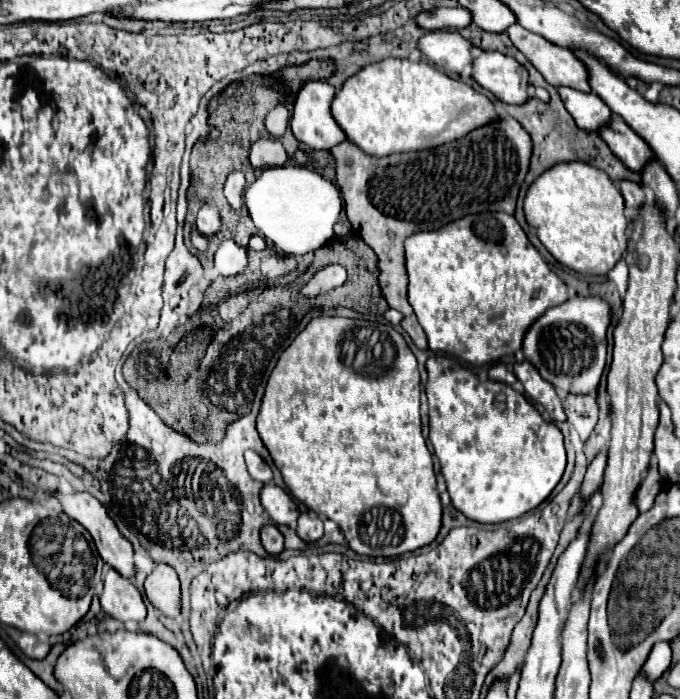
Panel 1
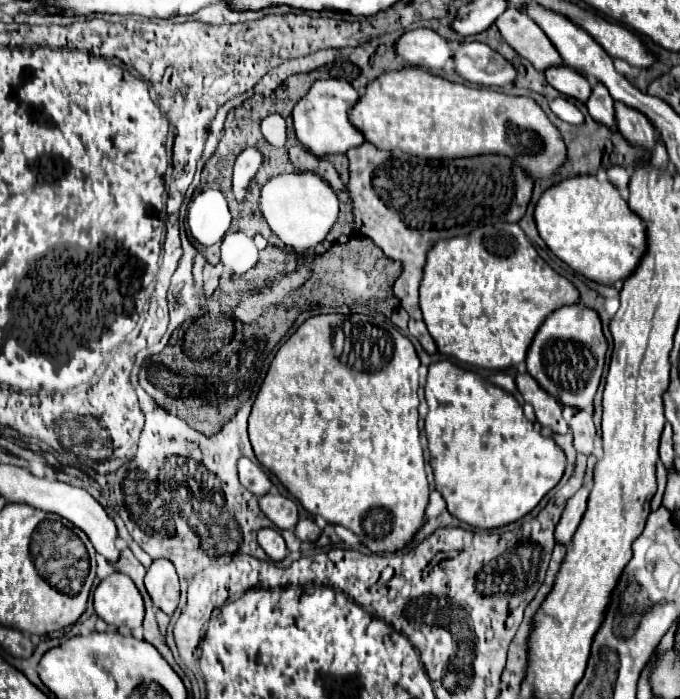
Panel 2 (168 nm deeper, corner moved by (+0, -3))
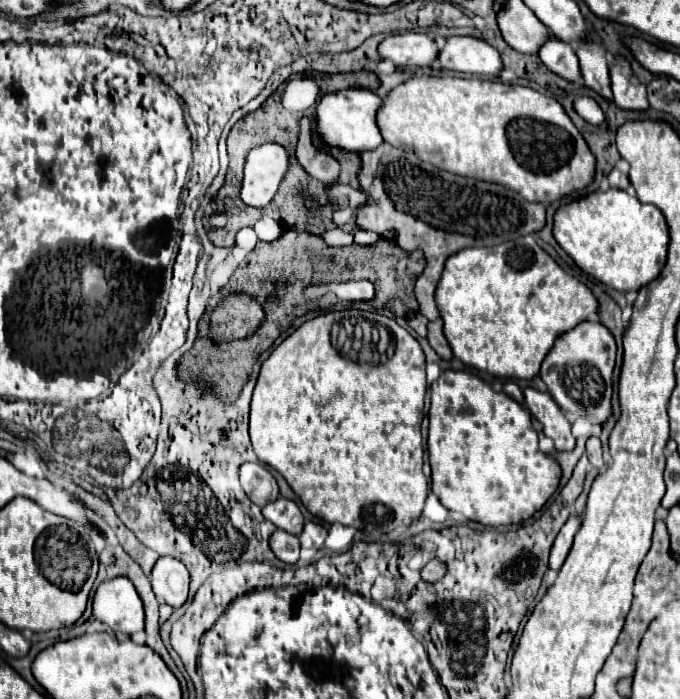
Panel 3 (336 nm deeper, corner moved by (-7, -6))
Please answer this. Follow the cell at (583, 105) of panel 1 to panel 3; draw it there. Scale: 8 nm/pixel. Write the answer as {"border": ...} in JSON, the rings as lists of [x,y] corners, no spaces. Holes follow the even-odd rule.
{"border":[[[549,34],[549,38],[541,44],[537,56],[551,72],[557,72],[569,82],[579,80],[579,60],[569,42],[563,42],[555,34]]]}

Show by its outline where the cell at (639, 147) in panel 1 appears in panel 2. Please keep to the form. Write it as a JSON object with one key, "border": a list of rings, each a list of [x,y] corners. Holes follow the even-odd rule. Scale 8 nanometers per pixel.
{"border":[[[596,83],[592,89],[592,97],[586,103],[588,113],[594,121],[602,123],[608,129],[616,129],[616,111],[614,111],[614,103],[612,97],[608,93],[608,89],[604,89],[604,85]]]}

